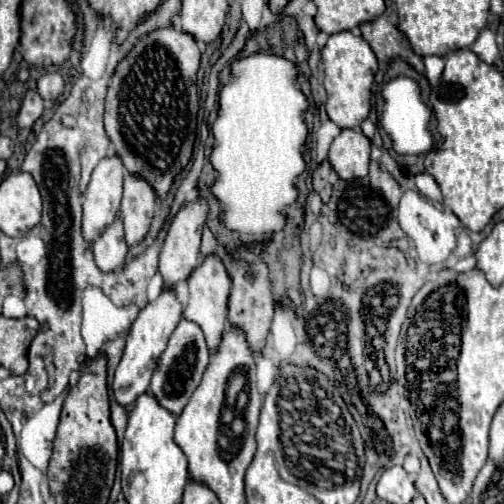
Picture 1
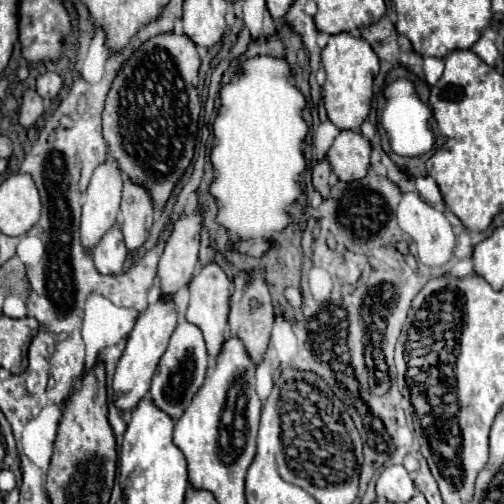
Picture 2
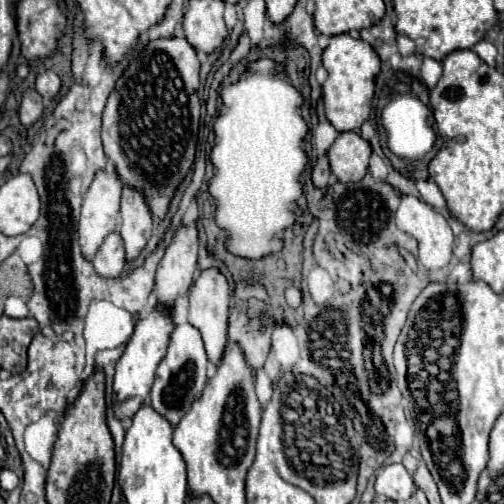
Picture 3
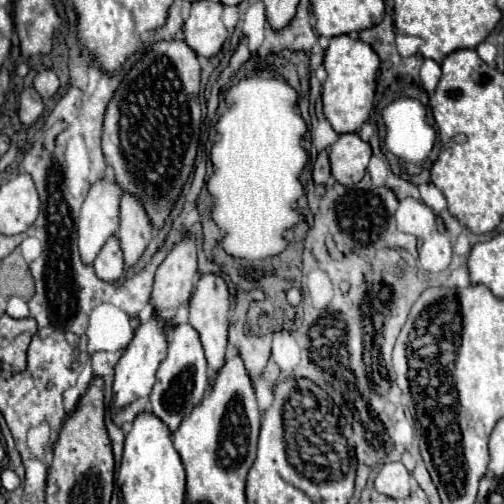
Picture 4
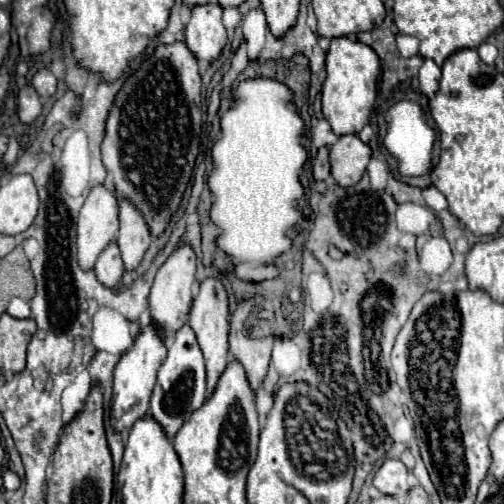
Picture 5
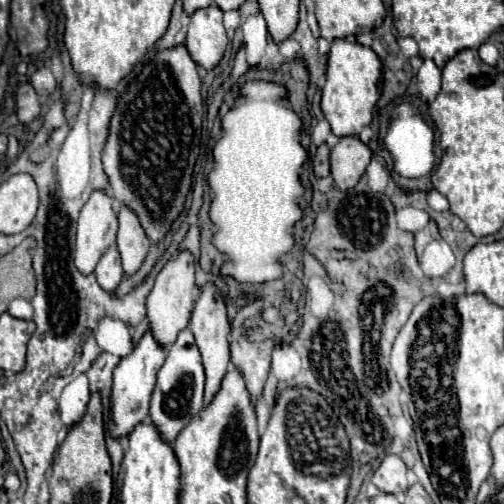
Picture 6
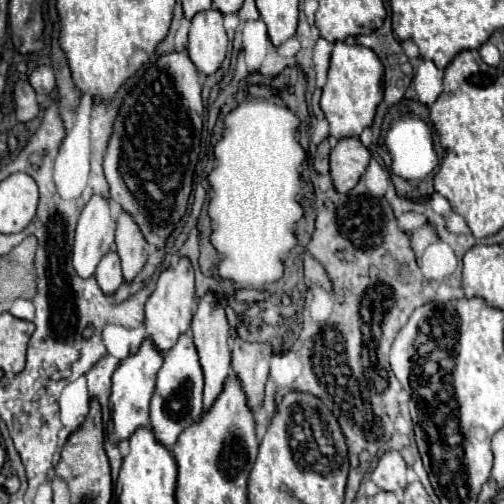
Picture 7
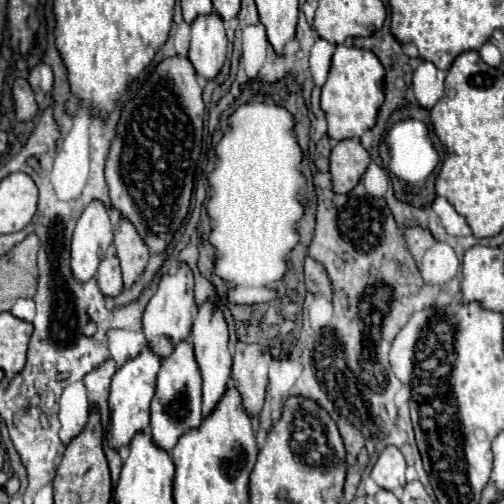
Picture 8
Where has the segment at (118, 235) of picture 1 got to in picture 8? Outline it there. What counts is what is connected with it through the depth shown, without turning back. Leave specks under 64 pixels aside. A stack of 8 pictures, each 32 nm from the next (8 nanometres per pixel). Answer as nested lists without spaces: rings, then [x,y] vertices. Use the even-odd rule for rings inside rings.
[[[108,256],[100,262],[96,282],[104,296],[116,298],[122,292],[122,272],[120,272],[120,262],[116,260],[116,256]]]

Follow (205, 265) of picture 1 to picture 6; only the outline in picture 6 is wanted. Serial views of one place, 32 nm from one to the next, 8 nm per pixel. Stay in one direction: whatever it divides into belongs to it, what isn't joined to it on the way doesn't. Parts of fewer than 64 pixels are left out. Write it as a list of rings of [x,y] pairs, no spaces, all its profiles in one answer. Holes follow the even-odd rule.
[[[212,284],[204,286],[204,290],[202,290],[198,302],[196,302],[196,308],[192,312],[188,328],[192,330],[196,346],[198,346],[200,356],[202,356],[202,366],[204,366],[204,374],[206,374],[204,404],[208,406],[212,402],[212,398],[216,396],[216,392],[220,390],[220,382],[222,382],[222,378],[226,376],[226,372],[230,368],[230,348],[228,348],[230,322],[228,322],[228,316],[226,316],[226,306],[224,306],[222,294],[218,292],[216,286],[212,286]]]

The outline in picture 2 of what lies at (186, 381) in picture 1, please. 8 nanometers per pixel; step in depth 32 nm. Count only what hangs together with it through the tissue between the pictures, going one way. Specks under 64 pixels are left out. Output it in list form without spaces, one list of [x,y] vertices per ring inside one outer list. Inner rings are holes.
[[[182,322],[176,326],[168,350],[164,352],[154,380],[152,380],[152,388],[150,388],[150,398],[154,402],[154,406],[162,412],[166,412],[174,422],[186,412],[186,408],[190,406],[194,394],[200,390],[204,378],[206,378],[206,368],[208,368],[208,354],[204,348],[204,338],[200,328],[196,328],[194,324]]]

